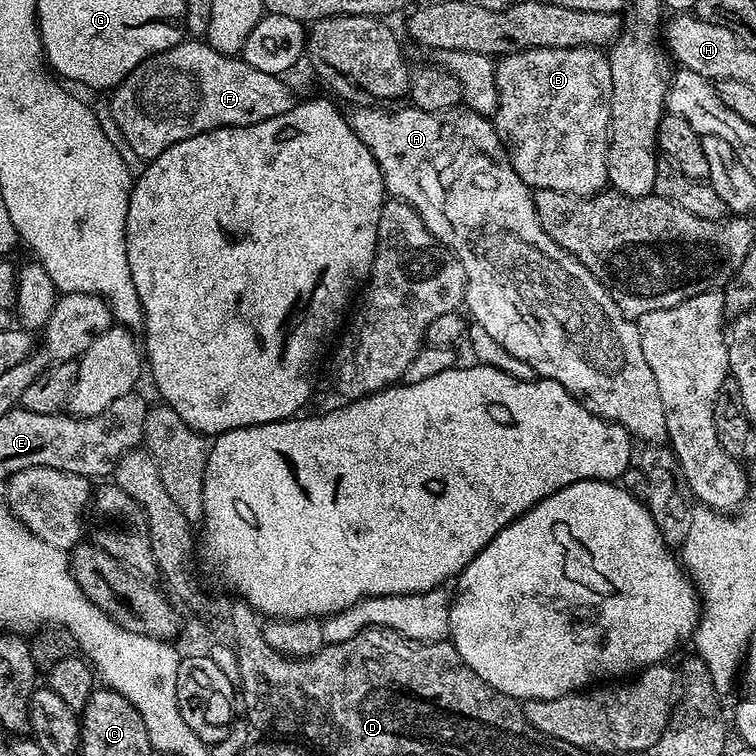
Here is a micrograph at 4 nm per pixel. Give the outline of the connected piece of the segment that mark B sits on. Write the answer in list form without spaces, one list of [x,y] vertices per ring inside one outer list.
[[[527,48],[525,52],[512,52],[508,56],[499,57],[496,66],[496,85],[498,86],[498,106],[494,113],[496,133],[508,160],[514,166],[518,178],[526,182],[529,188],[535,190],[558,190],[567,196],[584,196],[584,108],[607,109],[612,98],[612,79],[610,78],[610,62],[607,55],[599,48]]]

